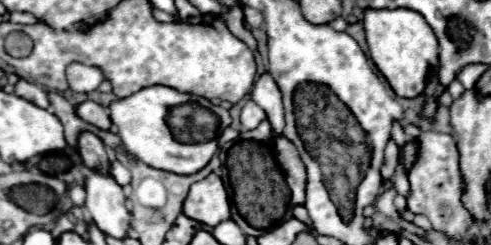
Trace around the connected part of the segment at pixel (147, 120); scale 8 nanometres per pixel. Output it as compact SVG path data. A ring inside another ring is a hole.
M153 85L153 87L143 87L141 91L123 97L123 99L115 99L109 105L109 115L111 121L119 131L119 137L125 145L125 149L135 155L137 159L141 159L143 163L155 167L155 169L165 169L165 171L173 171L179 175L191 175L197 173L201 167L205 167L205 163L209 163L209 159L213 157L217 143L215 140L205 141L202 143L184 144L173 139L165 117L169 113L171 107L175 107L184 103L189 103L190 94L179 93L173 91L171 87L163 87L163 85Z

